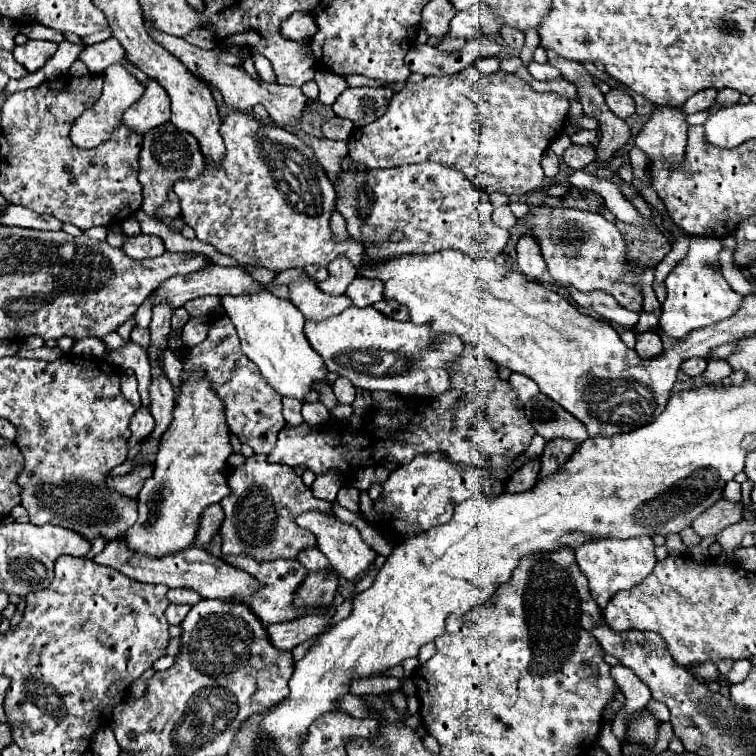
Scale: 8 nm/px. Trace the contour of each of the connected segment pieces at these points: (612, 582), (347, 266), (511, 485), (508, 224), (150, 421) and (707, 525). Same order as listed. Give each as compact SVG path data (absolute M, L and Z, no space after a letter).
M636 536L628 540L620 538L598 538L584 542L580 548L576 548L576 562L584 576L590 582L590 594L596 600L600 608L606 608L608 600L626 588L632 588L640 584L656 566L656 556L654 556L654 542L650 536Z
M338 256L334 264L328 264L328 280L318 282L318 288L326 294L344 294L348 284L356 278L356 268L352 268L352 262L348 256Z
M530 460L524 466L520 466L508 480L506 480L506 492L528 492L534 488L538 480L540 460Z
M508 206L494 208L494 212L492 212L492 220L494 220L498 226L502 226L502 228L512 228L512 226L518 222L518 218L510 212Z
M140 408L132 422L130 422L130 440L128 440L128 448L134 448L136 444L140 444L144 438L148 438L148 434L154 430L154 418L146 408Z
M720 498L692 522L692 528L700 538L706 538L720 534L724 528L740 522L742 518L744 518L744 506L740 502Z

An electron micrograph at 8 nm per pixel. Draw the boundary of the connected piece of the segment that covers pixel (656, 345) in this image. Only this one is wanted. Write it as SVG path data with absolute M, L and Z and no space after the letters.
M644 332L636 338L634 350L638 352L638 356L642 360L652 360L652 358L660 356L660 352L664 352L664 346L662 346L662 340L656 332Z

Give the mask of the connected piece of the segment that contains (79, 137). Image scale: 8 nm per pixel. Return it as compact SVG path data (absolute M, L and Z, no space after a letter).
M110 64L104 72L104 92L100 96L100 100L88 108L74 124L70 130L70 140L80 146L80 148L96 148L100 146L104 140L108 140L108 136L122 124L122 114L136 102L140 100L140 96L144 94L144 84L132 76L122 64Z

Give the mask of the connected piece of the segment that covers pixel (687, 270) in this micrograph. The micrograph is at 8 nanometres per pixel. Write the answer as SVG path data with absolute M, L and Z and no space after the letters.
M692 236L688 254L668 274L664 282L668 298L662 304L660 316L660 326L668 336L682 340L684 336L688 336L688 332L718 324L722 320L732 318L738 312L744 296L740 292L734 292L728 286L724 274L716 268L716 264L720 262L720 252L722 244L716 238Z

